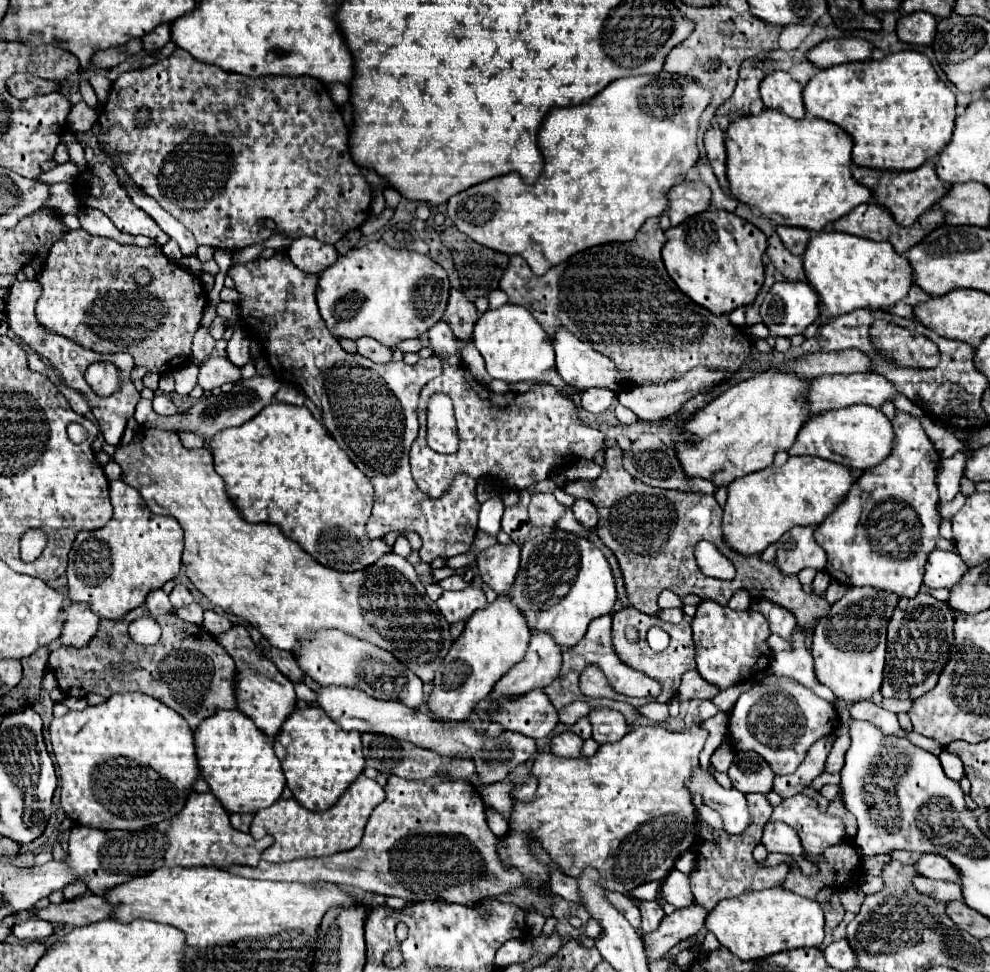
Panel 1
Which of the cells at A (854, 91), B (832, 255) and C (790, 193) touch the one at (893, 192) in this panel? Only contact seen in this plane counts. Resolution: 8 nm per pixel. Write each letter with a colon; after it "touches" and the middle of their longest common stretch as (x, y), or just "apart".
A: touches (892, 170)
B: apart
C: touches (860, 183)

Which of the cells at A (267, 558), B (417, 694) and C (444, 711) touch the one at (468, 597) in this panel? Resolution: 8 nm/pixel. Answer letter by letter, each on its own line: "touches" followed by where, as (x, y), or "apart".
A: touches (441, 614)
B: apart
C: touches (476, 611)

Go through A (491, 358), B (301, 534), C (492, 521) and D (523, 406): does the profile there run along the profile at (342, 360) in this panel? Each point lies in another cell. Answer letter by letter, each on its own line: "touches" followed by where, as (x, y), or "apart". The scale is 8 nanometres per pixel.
A: apart
B: touches (361, 471)
C: touches (478, 517)
D: touches (415, 439)

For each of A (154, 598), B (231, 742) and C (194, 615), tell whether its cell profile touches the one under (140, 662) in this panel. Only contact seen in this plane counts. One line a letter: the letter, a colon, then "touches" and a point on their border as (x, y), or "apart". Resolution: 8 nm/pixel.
A: touches (164, 614)
B: touches (213, 714)
C: touches (186, 621)

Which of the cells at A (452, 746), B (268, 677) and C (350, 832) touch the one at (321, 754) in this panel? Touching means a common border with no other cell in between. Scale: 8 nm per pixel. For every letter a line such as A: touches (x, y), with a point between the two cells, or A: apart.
A: touches (335, 721)
B: touches (283, 722)
C: touches (333, 804)

